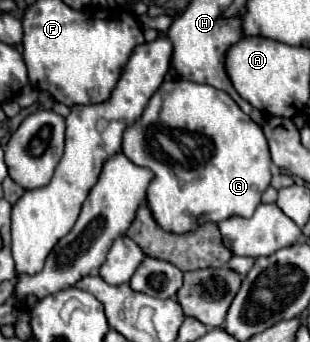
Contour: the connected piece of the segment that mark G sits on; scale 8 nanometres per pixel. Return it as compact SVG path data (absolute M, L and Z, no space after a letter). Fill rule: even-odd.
M169 80L159 86L141 120L127 128L123 154L137 166L147 166L155 172L155 180L147 190L147 202L159 226L175 234L191 232L205 220L221 222L229 216L251 218L261 204L261 194L271 182L271 154L261 126L255 124L227 92L187 80Z

